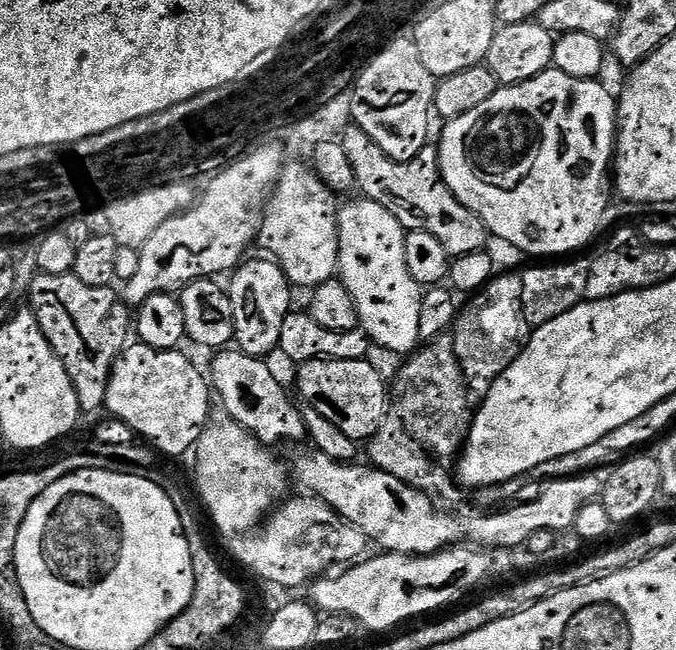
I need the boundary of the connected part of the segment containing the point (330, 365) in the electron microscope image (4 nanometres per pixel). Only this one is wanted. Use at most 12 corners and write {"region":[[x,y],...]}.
{"region":[[363,360],[299,365],[307,407],[367,442],[390,388]]}

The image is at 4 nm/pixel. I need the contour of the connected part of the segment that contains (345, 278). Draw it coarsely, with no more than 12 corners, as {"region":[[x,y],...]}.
{"region":[[378,202],[339,209],[338,279],[388,352],[421,343],[406,230]]}

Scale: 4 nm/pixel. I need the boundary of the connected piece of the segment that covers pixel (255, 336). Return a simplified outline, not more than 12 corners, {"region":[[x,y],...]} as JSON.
{"region":[[275,260],[231,273],[235,347],[280,347],[294,288]]}

